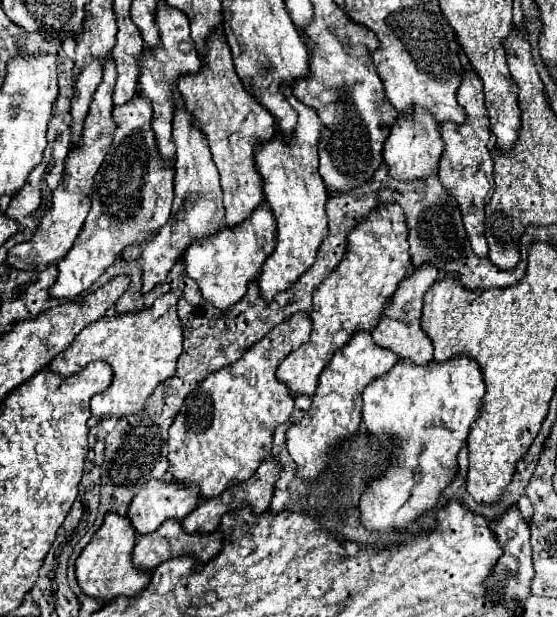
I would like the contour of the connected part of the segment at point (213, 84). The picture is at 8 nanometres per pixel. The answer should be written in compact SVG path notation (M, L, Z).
M221 27L207 37L207 53L201 57L201 69L195 75L181 75L177 89L207 137L213 163L221 177L225 225L235 227L263 201L263 181L255 171L253 151L259 143L269 141L275 135L275 119L237 77Z

